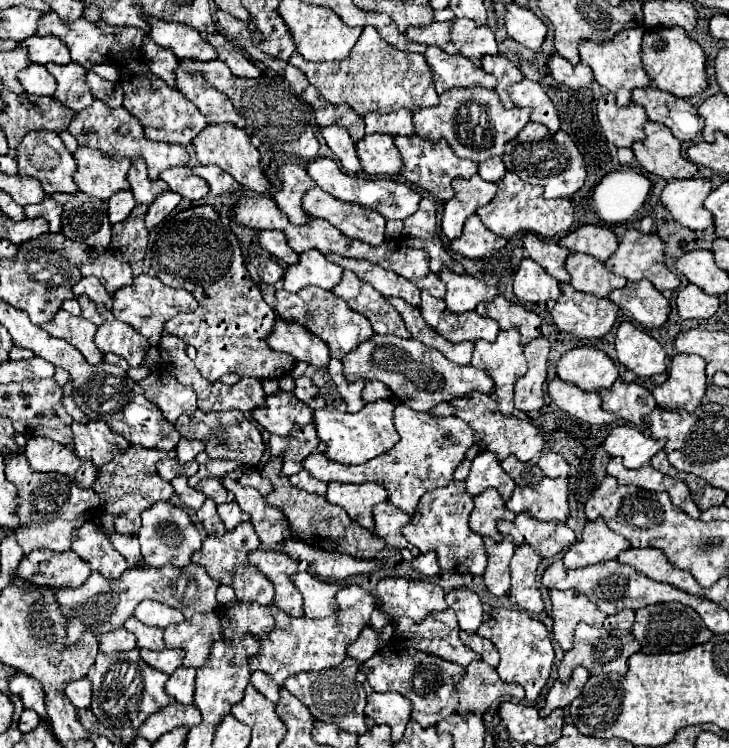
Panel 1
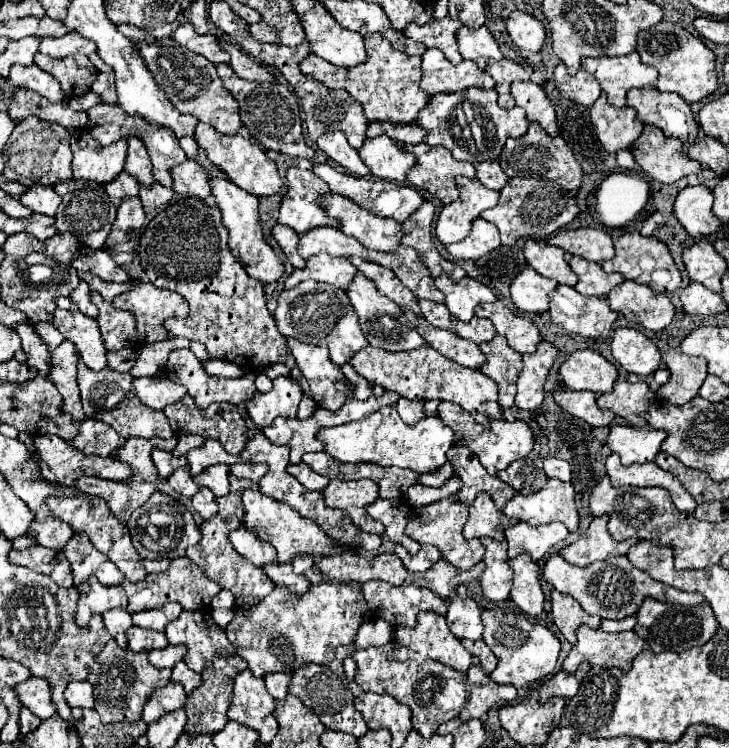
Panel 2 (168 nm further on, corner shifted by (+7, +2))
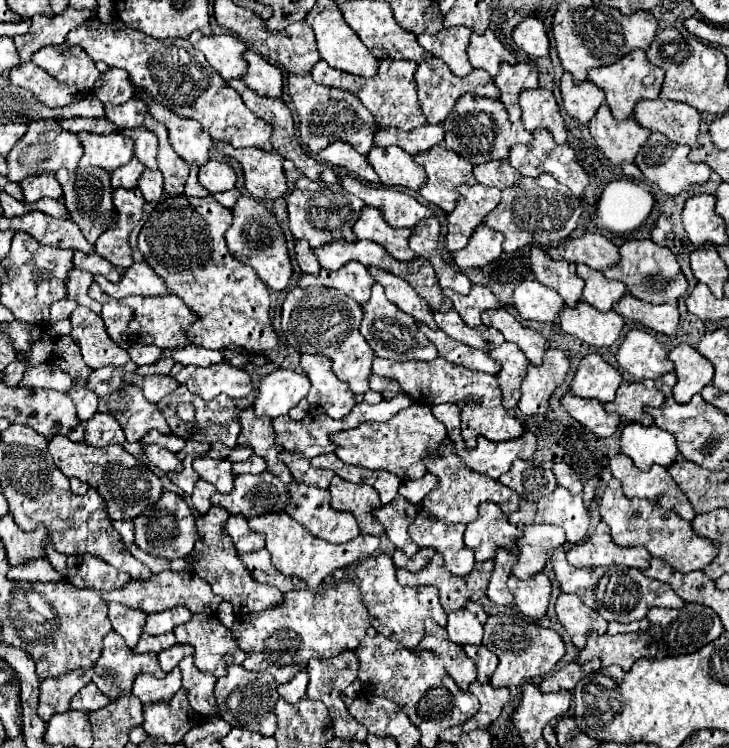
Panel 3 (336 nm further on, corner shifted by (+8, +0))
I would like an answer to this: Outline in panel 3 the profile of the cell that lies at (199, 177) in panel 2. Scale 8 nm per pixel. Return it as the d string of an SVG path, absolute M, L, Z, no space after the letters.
M208 160L198 172L198 180L212 194L214 192L226 192L226 190L232 190L236 186L236 172L226 162Z

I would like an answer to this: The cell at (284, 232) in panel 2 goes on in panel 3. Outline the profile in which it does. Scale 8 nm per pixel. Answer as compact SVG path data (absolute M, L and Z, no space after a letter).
M296 240L296 260L298 260L298 266L302 268L302 272L306 274L320 274L320 262L316 260L316 254L314 250L310 248L310 244L306 240Z

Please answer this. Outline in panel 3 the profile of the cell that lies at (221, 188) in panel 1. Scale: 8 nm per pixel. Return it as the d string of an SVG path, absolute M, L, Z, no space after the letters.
M242 196L238 200L238 204L232 208L232 214L234 214L234 222L226 230L226 242L228 242L230 254L236 260L252 266L268 288L284 290L292 276L292 262L290 262L290 254L288 254L286 236L282 234L282 228L278 226L272 212L258 200Z

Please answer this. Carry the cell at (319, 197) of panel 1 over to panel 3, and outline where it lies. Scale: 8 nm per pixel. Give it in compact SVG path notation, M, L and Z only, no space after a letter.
M366 206L362 210L362 216L354 224L354 234L358 240L372 240L380 246L384 246L396 260L408 262L412 258L418 258L416 252L408 248L408 240L412 236L412 230L408 228L392 228L384 216L380 216L378 208Z

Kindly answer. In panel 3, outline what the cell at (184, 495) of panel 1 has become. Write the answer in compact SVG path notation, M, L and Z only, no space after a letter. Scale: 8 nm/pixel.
M187 456L182 460L182 464L184 464L182 472L176 472L176 474L170 474L170 476L168 476L168 478L170 478L176 486L180 486L186 494L192 494L192 488L194 488L194 484L196 484L196 480L200 478L200 476L194 472L192 462L193 458Z

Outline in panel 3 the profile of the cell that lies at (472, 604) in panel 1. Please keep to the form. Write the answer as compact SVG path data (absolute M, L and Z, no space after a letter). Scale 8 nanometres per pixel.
M456 610L448 614L448 636L452 642L464 644L482 644L482 624L470 610Z

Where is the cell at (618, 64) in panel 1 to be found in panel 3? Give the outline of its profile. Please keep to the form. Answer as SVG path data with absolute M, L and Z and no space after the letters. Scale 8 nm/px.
M636 50L630 52L628 56L624 56L624 60L618 60L616 64L604 66L604 68L596 68L592 72L588 72L588 80L592 80L600 90L604 90L606 94L606 102L612 110L612 116L616 120L624 120L630 118L634 112L634 106L638 100L656 100L662 88L662 80L664 80L664 70L654 66L648 58L644 50Z

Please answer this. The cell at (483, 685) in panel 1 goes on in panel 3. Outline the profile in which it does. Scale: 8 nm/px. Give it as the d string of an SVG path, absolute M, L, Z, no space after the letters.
M472 682L468 690L480 700L480 710L462 726L464 732L472 732L476 728L488 728L500 716L502 706L510 700L508 688L494 688L492 684Z

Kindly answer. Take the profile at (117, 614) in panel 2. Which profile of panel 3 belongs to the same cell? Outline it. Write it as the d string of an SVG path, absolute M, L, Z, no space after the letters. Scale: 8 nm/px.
M110 602L108 608L110 608L108 618L112 622L112 628L126 640L128 648L136 648L136 644L142 636L146 612L132 610L132 608L126 608L126 606L116 604L116 602Z

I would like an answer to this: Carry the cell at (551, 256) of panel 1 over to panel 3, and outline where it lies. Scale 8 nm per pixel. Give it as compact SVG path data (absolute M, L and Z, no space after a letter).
M538 246L532 248L530 262L532 262L532 272L534 272L536 280L540 284L556 290L564 298L566 306L576 306L582 300L584 282L580 280L580 276L576 276L576 272L570 268L568 262L552 260Z

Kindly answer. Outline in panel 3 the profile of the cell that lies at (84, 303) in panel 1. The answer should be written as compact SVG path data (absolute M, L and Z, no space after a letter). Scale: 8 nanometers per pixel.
M74 268L72 274L68 274L68 282L66 282L66 290L68 290L68 292L66 292L66 298L76 300L78 304L88 306L90 310L94 310L94 312L100 314L100 308L102 308L102 306L88 296L88 288L90 288L92 280L94 280L92 274Z

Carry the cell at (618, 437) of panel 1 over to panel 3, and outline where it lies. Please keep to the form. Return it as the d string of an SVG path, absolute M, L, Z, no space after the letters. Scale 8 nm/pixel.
M628 424L622 430L622 452L634 460L640 470L648 470L654 464L670 468L682 456L676 448L676 438L658 428L658 426L642 426L642 424Z

